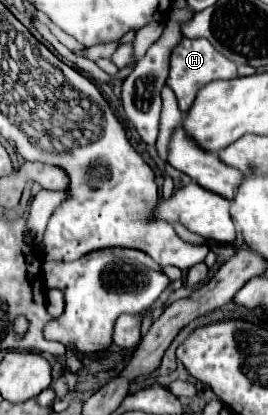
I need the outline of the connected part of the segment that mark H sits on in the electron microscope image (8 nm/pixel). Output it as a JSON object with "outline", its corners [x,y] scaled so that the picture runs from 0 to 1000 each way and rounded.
{"outline":[[[683,92],[657,118],[642,123],[634,137],[634,181],[619,205],[657,224],[664,234],[664,253],[672,267],[694,272],[709,263],[709,253],[724,248],[739,219],[776,205],[784,195],[813,195],[813,190],[873,190],[888,186],[881,176],[881,152],[866,152],[858,142],[843,142],[836,133],[821,133],[769,94],[701,94]]]}

